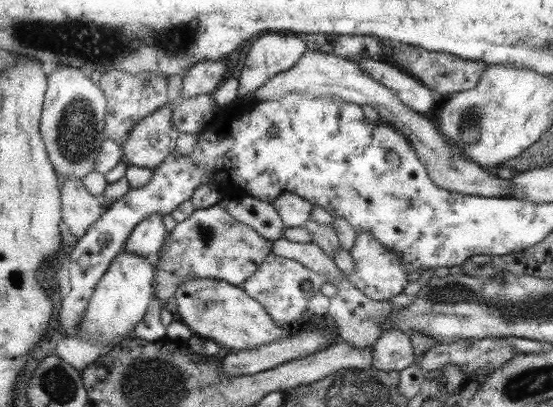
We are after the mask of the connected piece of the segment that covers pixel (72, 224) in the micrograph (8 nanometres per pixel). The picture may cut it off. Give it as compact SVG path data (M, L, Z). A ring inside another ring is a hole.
M64 179L62 218L65 230L75 237L83 237L105 210L100 197L87 191L79 179Z

